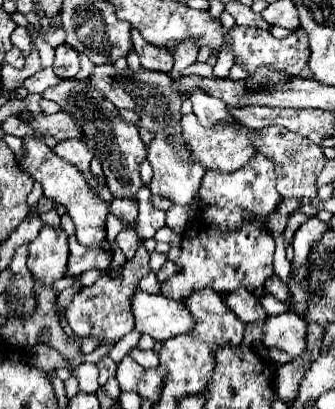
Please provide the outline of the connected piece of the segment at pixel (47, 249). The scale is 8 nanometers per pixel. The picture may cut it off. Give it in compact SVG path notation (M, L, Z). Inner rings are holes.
M44 226L36 240L28 246L28 270L46 288L66 276L68 234L60 228Z

